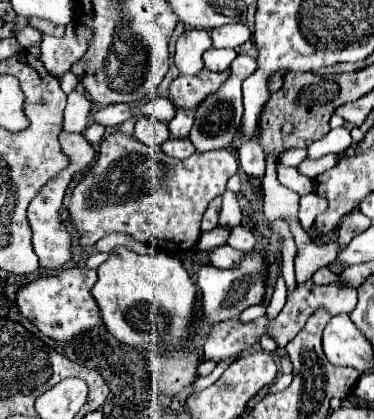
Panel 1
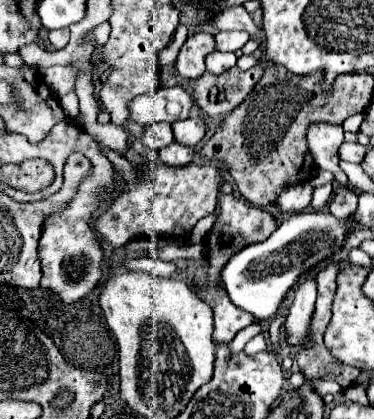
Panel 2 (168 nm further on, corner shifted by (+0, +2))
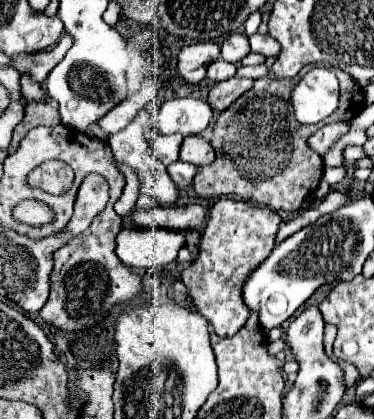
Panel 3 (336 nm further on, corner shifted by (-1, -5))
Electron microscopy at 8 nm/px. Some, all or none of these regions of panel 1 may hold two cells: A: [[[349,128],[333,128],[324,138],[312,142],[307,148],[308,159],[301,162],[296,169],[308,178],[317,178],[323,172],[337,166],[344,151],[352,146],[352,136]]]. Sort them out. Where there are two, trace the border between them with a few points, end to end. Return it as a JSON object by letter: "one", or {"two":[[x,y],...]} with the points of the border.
{"A":{"two":[[343,153],[330,152],[308,159]]}}

